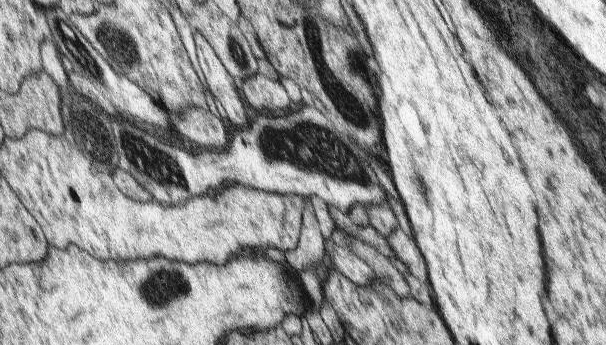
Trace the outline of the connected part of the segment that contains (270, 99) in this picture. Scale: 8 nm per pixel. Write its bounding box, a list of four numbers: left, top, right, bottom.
[241,73,290,111]

